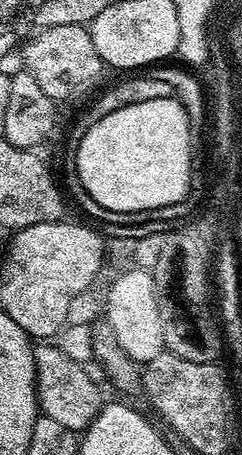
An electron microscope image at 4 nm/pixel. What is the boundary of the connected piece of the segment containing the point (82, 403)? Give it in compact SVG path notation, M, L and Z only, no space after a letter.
M44 342L35 349L36 353L36 403L43 415L54 418L61 426L80 434L88 423L100 413L102 399L100 388L92 381L85 365L74 362L55 343Z

